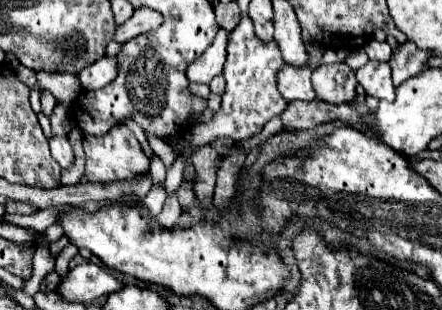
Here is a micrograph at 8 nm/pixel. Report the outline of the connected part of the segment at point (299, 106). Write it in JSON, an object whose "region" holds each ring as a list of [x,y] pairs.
{"region":[[[293,100],[287,104],[287,108],[281,112],[281,122],[285,130],[301,130],[301,128],[313,128],[321,122],[331,122],[331,120],[341,120],[349,126],[357,126],[359,114],[349,106],[349,104],[327,104],[323,100]]]}

